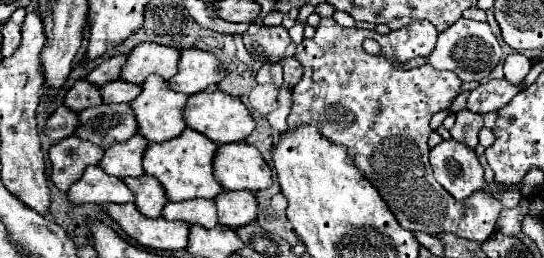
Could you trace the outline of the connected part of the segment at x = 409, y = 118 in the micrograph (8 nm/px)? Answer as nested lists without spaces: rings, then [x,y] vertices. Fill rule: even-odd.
[[[322,18],[320,26],[316,28],[316,36],[304,38],[294,54],[304,68],[304,76],[292,88],[292,110],[288,114],[288,126],[292,130],[304,124],[316,126],[322,132],[322,136],[326,136],[330,142],[346,146],[348,156],[354,160],[356,168],[378,190],[382,200],[388,204],[396,220],[406,230],[428,234],[448,232],[474,242],[484,242],[494,232],[496,218],[502,210],[500,202],[496,198],[488,198],[484,190],[478,190],[470,198],[456,202],[454,198],[450,198],[450,194],[446,194],[446,190],[442,190],[442,186],[438,186],[438,182],[432,176],[432,166],[428,162],[428,136],[432,134],[430,118],[434,112],[448,108],[452,100],[462,93],[462,82],[452,72],[440,72],[430,64],[410,70],[400,68],[400,64],[406,64],[416,56],[430,54],[436,44],[436,36],[438,30],[430,26],[430,22],[426,20],[416,20],[388,34],[378,34],[376,30],[344,28],[334,18]],[[366,38],[374,38],[382,48],[382,54],[368,54],[362,48],[362,42]]]

